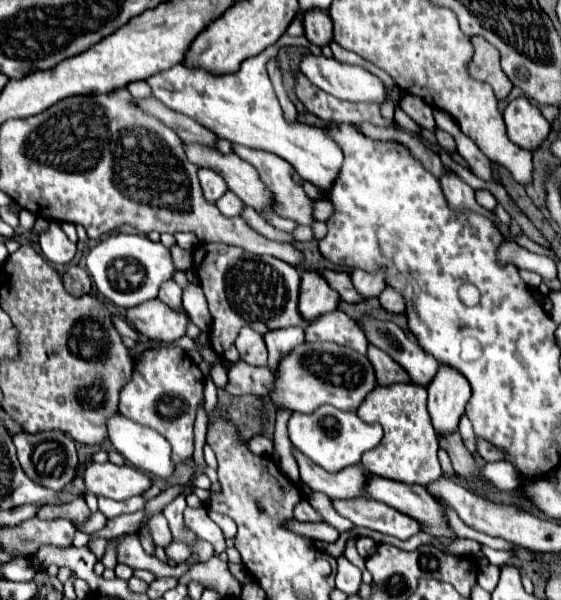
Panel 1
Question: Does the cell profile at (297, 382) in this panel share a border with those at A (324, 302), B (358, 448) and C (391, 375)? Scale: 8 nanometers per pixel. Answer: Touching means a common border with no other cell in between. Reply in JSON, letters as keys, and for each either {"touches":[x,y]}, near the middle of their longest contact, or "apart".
{"A":"apart","B":{"touches":[325,404]},"C":{"touches":[372,367]}}

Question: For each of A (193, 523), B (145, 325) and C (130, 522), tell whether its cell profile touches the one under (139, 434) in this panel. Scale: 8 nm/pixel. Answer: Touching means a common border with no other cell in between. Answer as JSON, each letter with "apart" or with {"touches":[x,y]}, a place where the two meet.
{"A":"apart","B":"apart","C":"apart"}

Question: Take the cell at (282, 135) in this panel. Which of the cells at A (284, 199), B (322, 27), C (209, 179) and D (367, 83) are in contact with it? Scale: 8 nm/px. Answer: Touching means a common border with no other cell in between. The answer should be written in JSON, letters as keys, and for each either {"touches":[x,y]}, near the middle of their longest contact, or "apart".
{"A":{"touches":[266,151]},"B":{"touches":[311,42]},"C":"apart","D":{"touches":[312,53]}}

